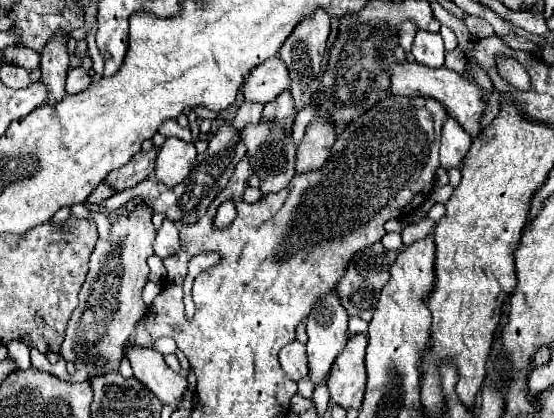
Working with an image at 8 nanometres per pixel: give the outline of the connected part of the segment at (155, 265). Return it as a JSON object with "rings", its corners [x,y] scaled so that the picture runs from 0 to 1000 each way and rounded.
{"rings":[[[273,610],[273,615],[265,620],[265,634],[269,634],[269,644],[273,644],[273,653],[269,653],[269,672],[276,672],[276,677],[291,677],[291,667],[298,663],[294,624],[291,624],[287,615]]]}

